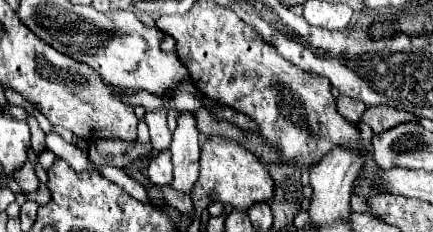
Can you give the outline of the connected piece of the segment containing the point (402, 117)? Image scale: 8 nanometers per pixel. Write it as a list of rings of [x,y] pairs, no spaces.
[[[389,105],[367,107],[363,117],[361,117],[361,123],[369,125],[373,129],[373,133],[383,133],[385,129],[391,129],[391,127],[405,123],[405,121],[415,121],[415,115],[407,113],[407,111],[393,109]]]

